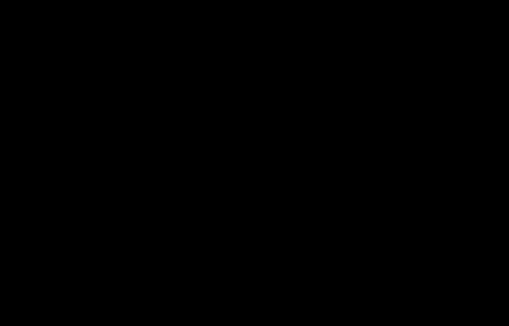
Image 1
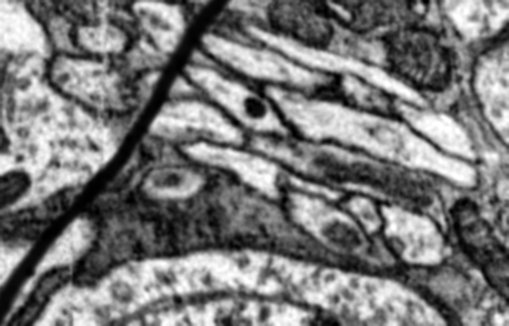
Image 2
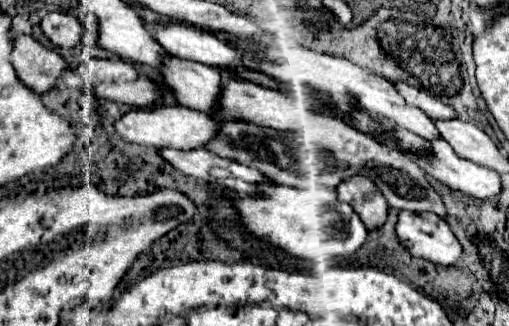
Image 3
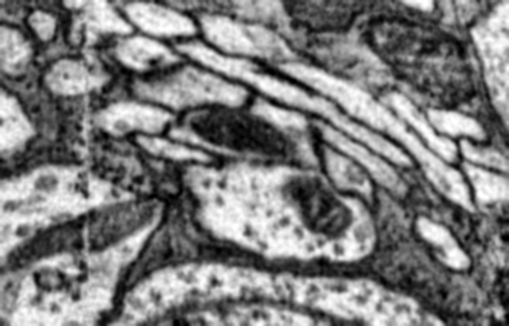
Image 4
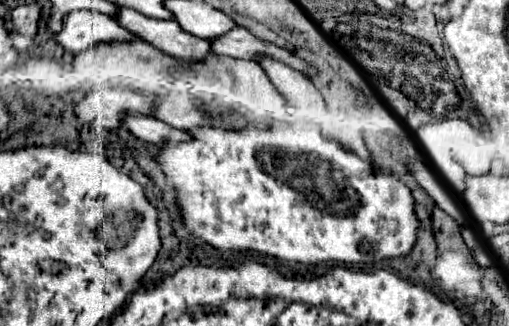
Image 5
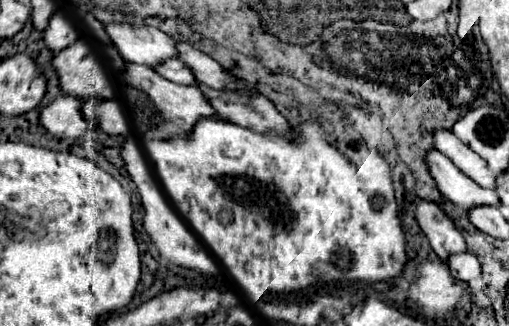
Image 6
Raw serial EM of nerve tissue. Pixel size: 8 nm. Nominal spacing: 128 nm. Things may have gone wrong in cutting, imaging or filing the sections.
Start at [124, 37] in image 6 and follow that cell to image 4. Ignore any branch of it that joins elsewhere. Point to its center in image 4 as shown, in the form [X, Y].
[257, 42]

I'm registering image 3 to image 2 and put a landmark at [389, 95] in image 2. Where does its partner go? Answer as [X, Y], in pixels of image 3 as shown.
[395, 95]

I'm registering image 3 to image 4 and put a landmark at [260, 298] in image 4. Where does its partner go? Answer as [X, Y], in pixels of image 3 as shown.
[261, 303]

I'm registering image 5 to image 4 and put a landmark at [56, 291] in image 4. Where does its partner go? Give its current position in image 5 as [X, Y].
[73, 285]

